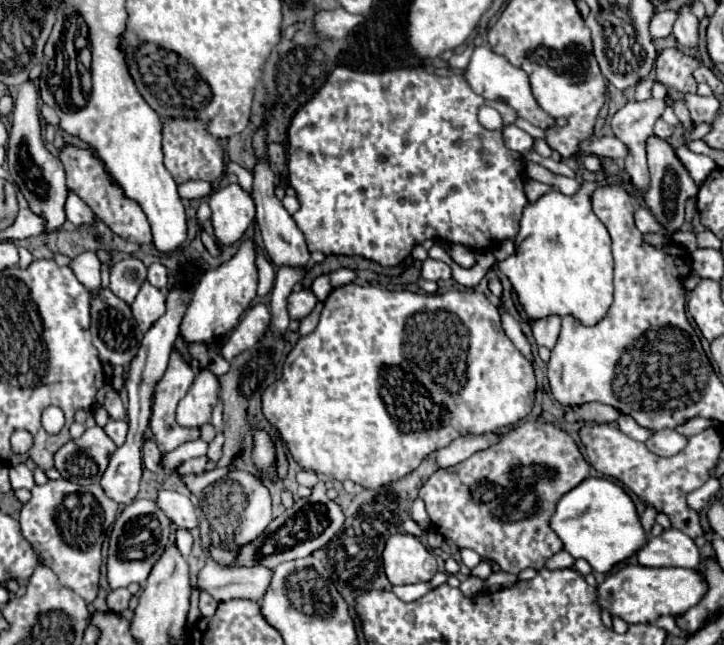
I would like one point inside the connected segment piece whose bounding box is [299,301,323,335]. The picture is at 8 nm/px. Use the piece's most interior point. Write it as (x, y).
(310, 322)

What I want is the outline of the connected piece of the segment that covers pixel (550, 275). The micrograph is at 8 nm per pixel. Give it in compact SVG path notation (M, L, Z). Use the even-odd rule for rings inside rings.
M606 176L598 181L581 183L575 195L563 195L557 189L547 191L541 195L537 201L527 203L523 209L523 219L521 219L521 231L515 239L517 251L497 263L499 271L503 271L513 289L519 295L519 301L527 315L531 319L543 319L549 315L573 315L585 325L595 325L605 317L605 313L611 307L613 301L613 257L611 257L611 237L601 223L601 219L593 213L591 207L591 195L598 186L622 183L619 176Z

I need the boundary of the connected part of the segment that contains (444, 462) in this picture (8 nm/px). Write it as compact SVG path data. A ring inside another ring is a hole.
M497 433L459 437L451 445L437 451L437 463L439 463L439 467L453 467L453 465L469 459L473 453L483 451L489 445L495 445L497 441L501 441L501 435L497 435Z

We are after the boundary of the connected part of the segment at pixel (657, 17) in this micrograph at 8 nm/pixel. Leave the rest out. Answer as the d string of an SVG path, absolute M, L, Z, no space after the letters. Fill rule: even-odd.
M663 11L663 13L655 13L653 21L649 23L649 33L653 37L667 37L671 35L673 23L675 23L675 11Z

